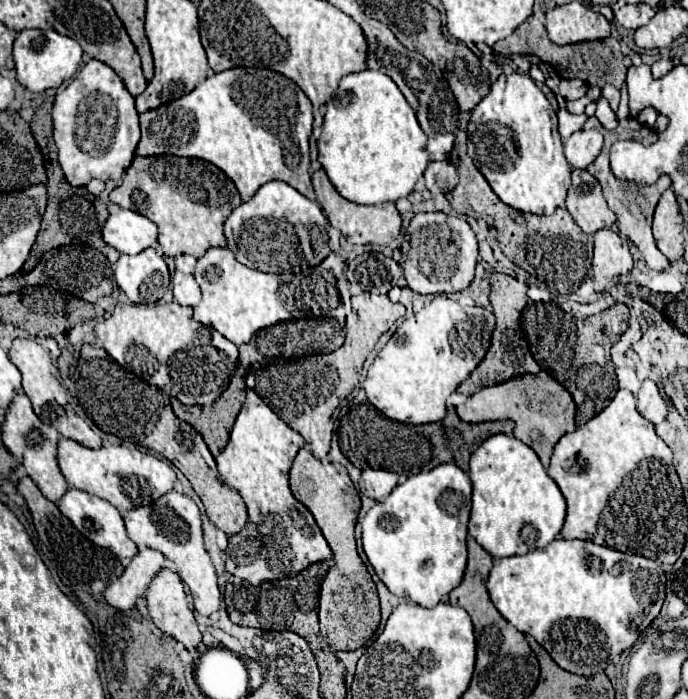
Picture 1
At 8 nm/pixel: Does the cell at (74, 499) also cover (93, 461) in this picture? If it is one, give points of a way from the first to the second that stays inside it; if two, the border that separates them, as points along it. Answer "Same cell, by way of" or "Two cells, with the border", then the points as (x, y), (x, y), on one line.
Two cells, with the border (70, 488), (80, 489), (85, 491), (85, 493), (89, 493), (89, 495), (101, 497), (101, 499), (109, 501), (111, 505), (114, 505), (122, 513)

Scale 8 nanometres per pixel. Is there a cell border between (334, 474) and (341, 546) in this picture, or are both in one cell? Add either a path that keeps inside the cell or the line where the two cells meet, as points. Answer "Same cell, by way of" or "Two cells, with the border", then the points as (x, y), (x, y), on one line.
Same cell, by way of (337, 510)

